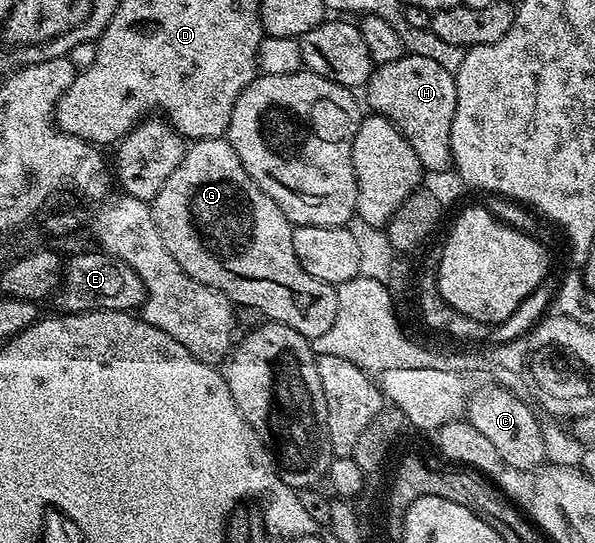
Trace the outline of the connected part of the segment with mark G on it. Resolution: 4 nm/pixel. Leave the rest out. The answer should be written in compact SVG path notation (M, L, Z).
M213 136L207 140L193 141L187 147L180 166L176 166L176 170L172 170L172 178L168 178L168 182L164 182L164 186L160 186L160 194L156 194L156 198L152 202L152 211L156 230L160 230L160 238L164 242L164 246L168 246L168 254L172 254L172 258L176 258L179 266L189 276L196 278L196 282L204 282L208 286L220 290L235 305L243 304L246 308L255 308L262 318L288 326L309 341L319 338L326 331L332 329L332 322L335 321L337 312L337 287L328 282L320 282L320 278L312 278L312 274L308 274L308 270L304 270L304 266L300 266L300 262L296 258L296 250L292 250L292 230L295 225L290 223L284 210L280 210L280 206L276 206L276 202L272 202L272 198L268 198L268 194L264 194L264 190L260 190L260 186L256 186L256 182L252 182L248 170L244 170L244 162L240 162L240 154L236 154L236 150L232 150L229 140Z

